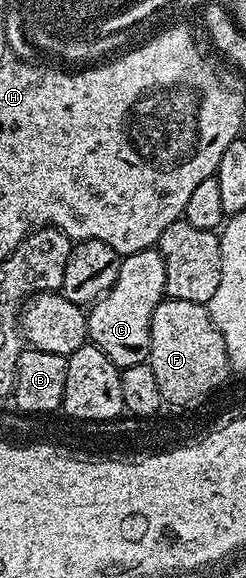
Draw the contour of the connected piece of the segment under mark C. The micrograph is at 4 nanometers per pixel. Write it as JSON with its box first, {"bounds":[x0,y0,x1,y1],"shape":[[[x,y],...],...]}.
{"bounds":[87,247,165,369],"shape":[[[158,247],[122,257],[117,282],[87,312],[87,334],[119,369],[148,363],[153,310],[165,299],[165,264]]]}

